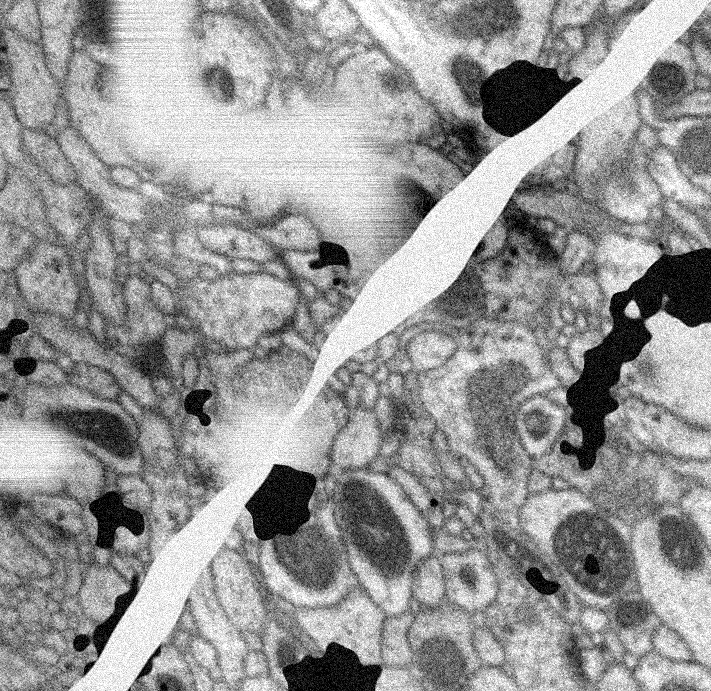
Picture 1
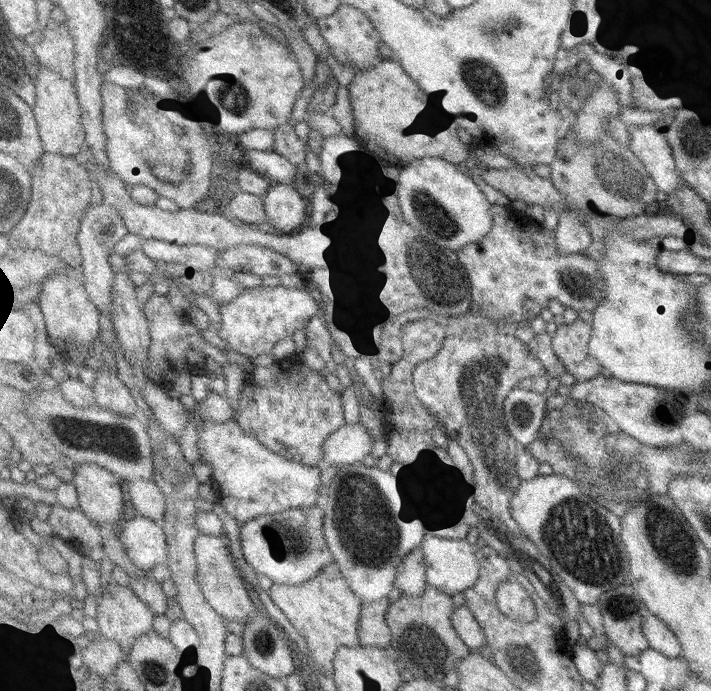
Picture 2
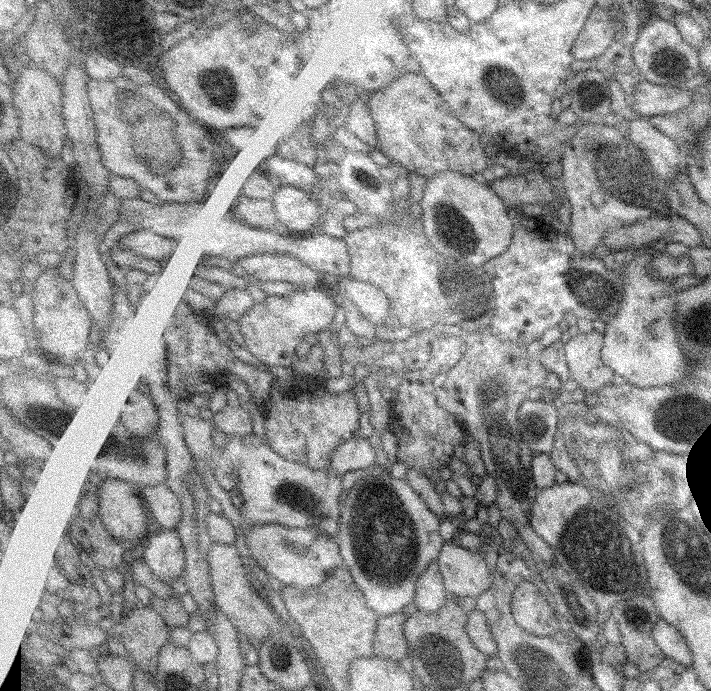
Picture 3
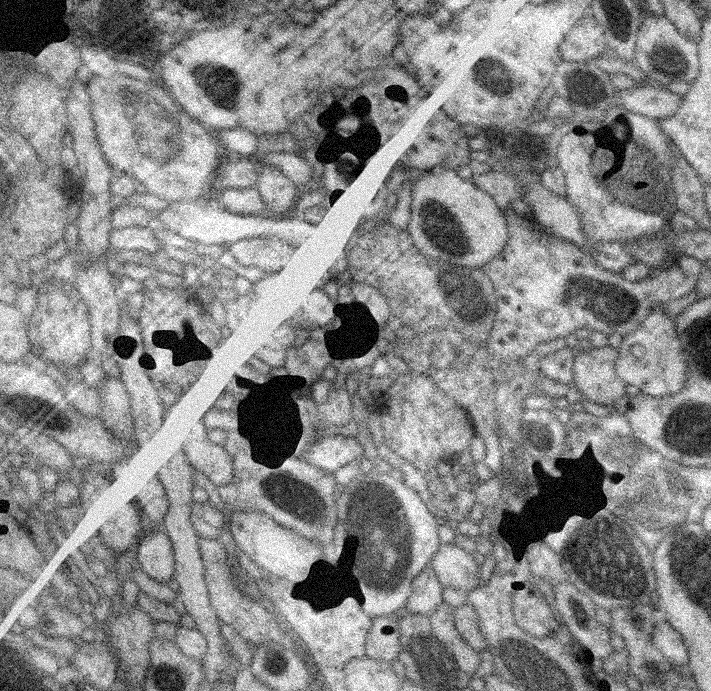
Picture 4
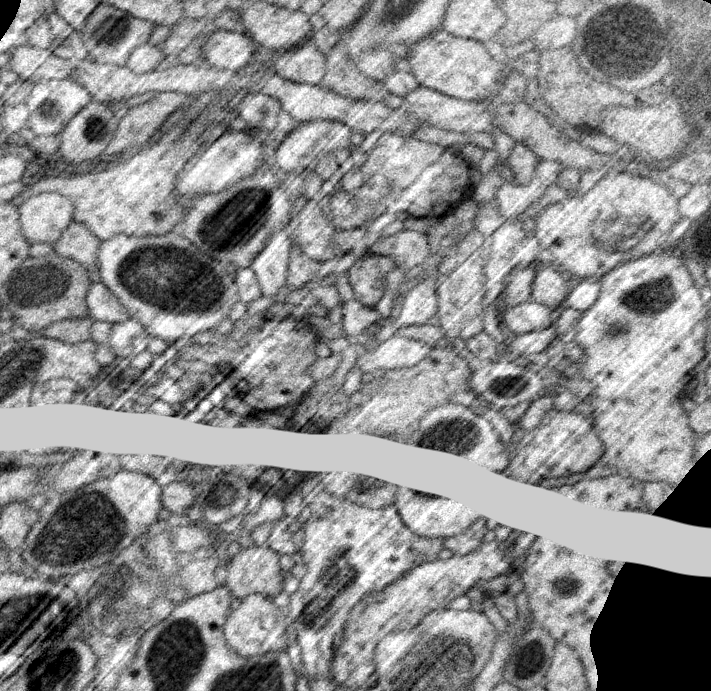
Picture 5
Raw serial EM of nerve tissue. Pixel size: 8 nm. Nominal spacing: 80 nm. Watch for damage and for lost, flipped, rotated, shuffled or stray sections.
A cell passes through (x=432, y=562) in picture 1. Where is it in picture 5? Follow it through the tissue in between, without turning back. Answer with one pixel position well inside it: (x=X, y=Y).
(x=100, y=305)

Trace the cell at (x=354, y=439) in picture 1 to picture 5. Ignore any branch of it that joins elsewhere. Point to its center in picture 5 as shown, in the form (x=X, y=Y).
(x=269, y=268)

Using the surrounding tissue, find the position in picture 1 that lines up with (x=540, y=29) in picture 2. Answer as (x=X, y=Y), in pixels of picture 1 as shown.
(x=529, y=19)

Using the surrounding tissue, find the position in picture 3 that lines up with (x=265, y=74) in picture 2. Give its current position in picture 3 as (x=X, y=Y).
(x=257, y=69)

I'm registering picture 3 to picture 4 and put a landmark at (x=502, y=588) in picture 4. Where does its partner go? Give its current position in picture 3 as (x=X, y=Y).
(x=507, y=588)

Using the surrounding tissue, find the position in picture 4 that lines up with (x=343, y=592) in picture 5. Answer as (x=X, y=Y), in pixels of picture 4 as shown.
(x=591, y=289)

